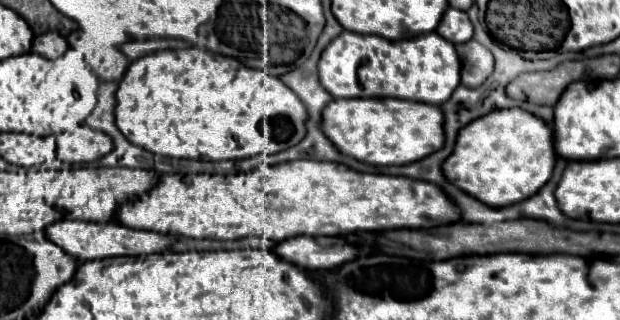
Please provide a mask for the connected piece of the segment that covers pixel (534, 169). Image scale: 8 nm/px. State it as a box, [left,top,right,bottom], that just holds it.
[443,107,557,207]

